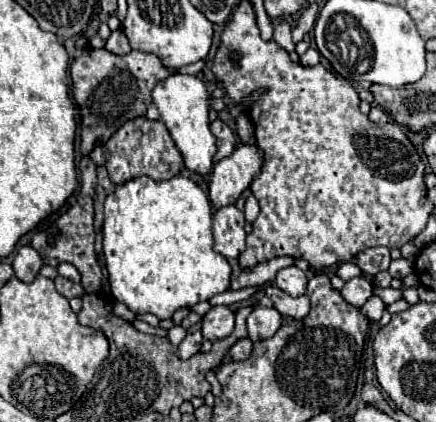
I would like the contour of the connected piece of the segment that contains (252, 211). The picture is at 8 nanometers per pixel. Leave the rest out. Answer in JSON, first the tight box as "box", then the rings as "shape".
{"box":[244,189,260,223],"shape":[[[246,189],[246,209],[244,209],[244,215],[246,219],[252,223],[260,213],[260,207],[258,207],[258,199],[252,195],[250,189]]]}

